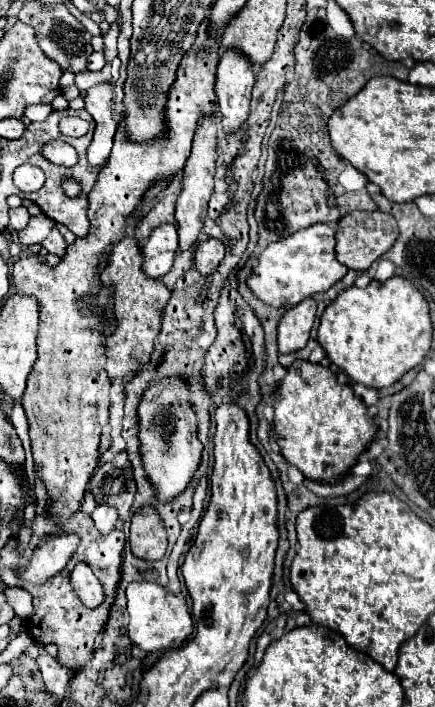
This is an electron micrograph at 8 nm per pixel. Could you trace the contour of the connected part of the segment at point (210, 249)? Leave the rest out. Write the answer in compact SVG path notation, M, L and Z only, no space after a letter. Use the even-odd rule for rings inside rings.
M203 238L195 248L195 268L205 276L209 276L211 272L215 272L223 256L225 256L225 246L221 240Z

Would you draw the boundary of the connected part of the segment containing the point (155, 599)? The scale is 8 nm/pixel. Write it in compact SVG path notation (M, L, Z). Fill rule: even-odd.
M131 582L127 586L127 612L129 612L129 638L145 652L161 652L179 648L193 632L193 620L187 602L171 594L167 588L153 582Z

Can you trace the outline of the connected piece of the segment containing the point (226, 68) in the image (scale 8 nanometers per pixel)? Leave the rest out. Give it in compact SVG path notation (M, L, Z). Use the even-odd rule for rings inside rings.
M227 48L217 66L215 94L225 134L237 130L249 116L251 88L255 84L253 64L241 50Z

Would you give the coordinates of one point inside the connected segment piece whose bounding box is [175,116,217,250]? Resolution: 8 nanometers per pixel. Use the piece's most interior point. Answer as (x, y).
(198, 181)

